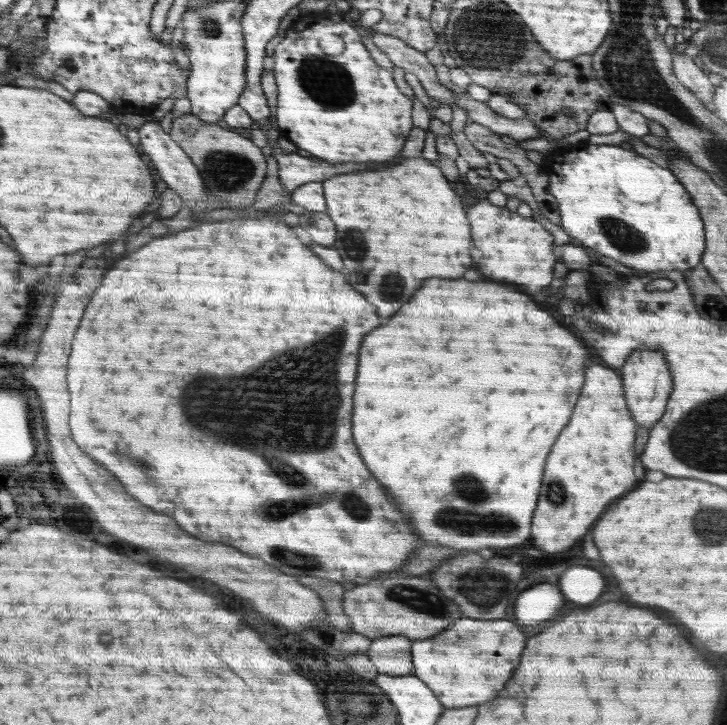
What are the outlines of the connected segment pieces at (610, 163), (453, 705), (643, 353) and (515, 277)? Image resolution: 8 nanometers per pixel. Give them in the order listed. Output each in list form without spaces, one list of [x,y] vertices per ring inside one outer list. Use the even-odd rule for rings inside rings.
[[[588,141],[563,146],[546,156],[545,161],[545,165],[548,165],[545,171],[550,178],[548,188],[558,202],[562,228],[571,238],[580,240],[584,247],[609,256],[631,269],[636,268],[636,272],[642,270],[642,273],[654,270],[680,270],[686,273],[701,262],[706,243],[704,223],[692,197],[670,169],[664,170],[643,155],[636,154],[636,151],[624,149],[620,145],[591,145]],[[618,176],[654,180],[654,190],[648,188],[648,192],[656,192],[658,198],[644,204],[630,200],[616,184]]]
[[[498,620],[498,624],[512,624],[512,644],[506,642],[506,646],[502,650],[492,650],[492,652],[480,652],[480,650],[474,650],[474,648],[468,648],[464,646],[466,642],[464,640],[470,640],[472,636],[468,638],[462,638],[462,636],[456,636],[458,632],[450,630],[449,628],[443,630],[442,633],[437,634],[435,637],[427,638],[426,640],[414,640],[411,648],[411,655],[414,659],[415,675],[419,679],[423,679],[425,683],[439,697],[439,701],[448,709],[463,709],[466,706],[476,706],[476,704],[482,704],[482,702],[488,702],[488,700],[494,700],[498,696],[498,690],[504,688],[504,684],[510,680],[514,668],[520,664],[520,656],[522,656],[522,650],[524,650],[524,644],[526,644],[526,636],[522,634],[522,630],[514,624],[514,622],[508,622],[508,620]]]
[[[636,350],[632,354],[632,362],[622,365],[624,390],[627,393],[628,408],[632,410],[632,418],[636,418],[638,426],[644,426],[648,430],[654,428],[666,412],[671,393],[674,392],[674,379],[671,369],[657,350]]]
[[[476,198],[474,208],[468,208],[468,218],[472,218],[472,240],[476,242],[476,250],[482,252],[482,262],[478,266],[480,274],[488,276],[490,280],[510,282],[516,286],[526,286],[526,294],[540,294],[540,290],[548,290],[552,282],[556,282],[556,266],[560,266],[560,253],[556,252],[556,234],[538,222],[533,217],[522,217],[517,212],[512,212],[505,207],[492,205],[488,199]]]

